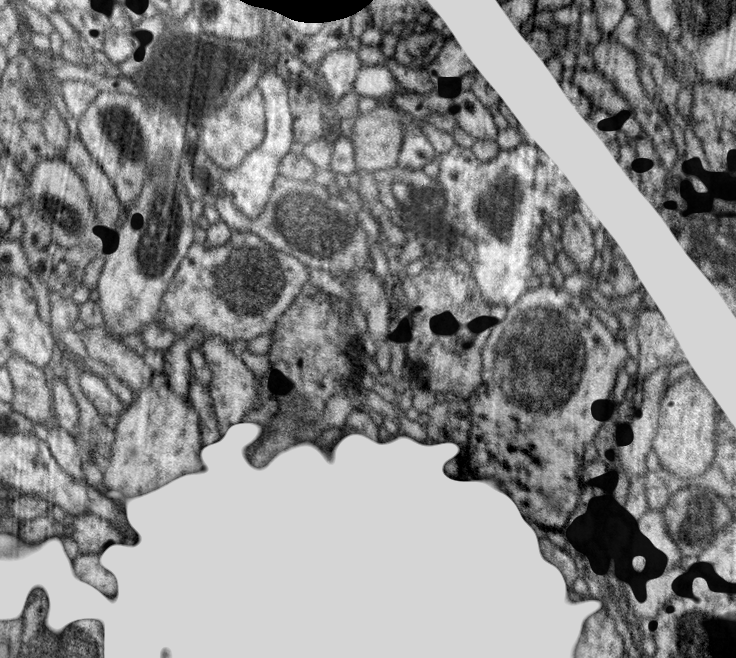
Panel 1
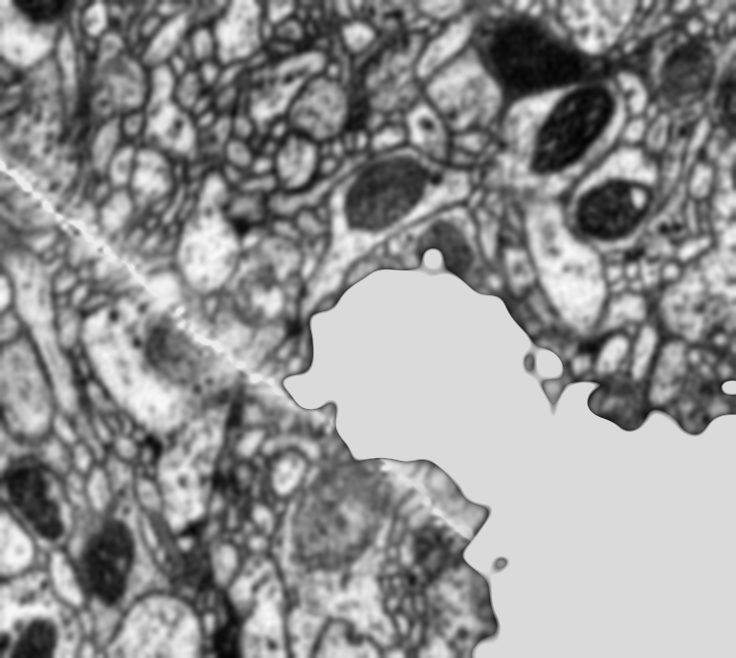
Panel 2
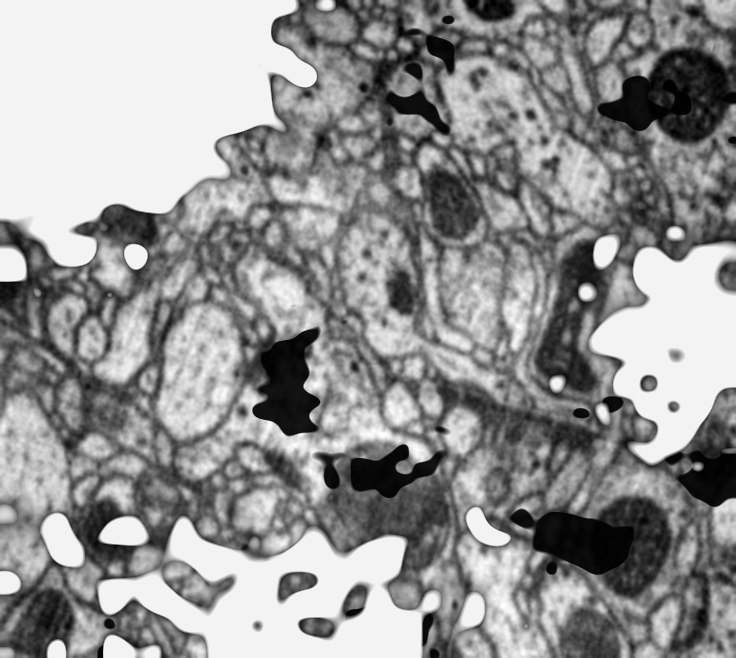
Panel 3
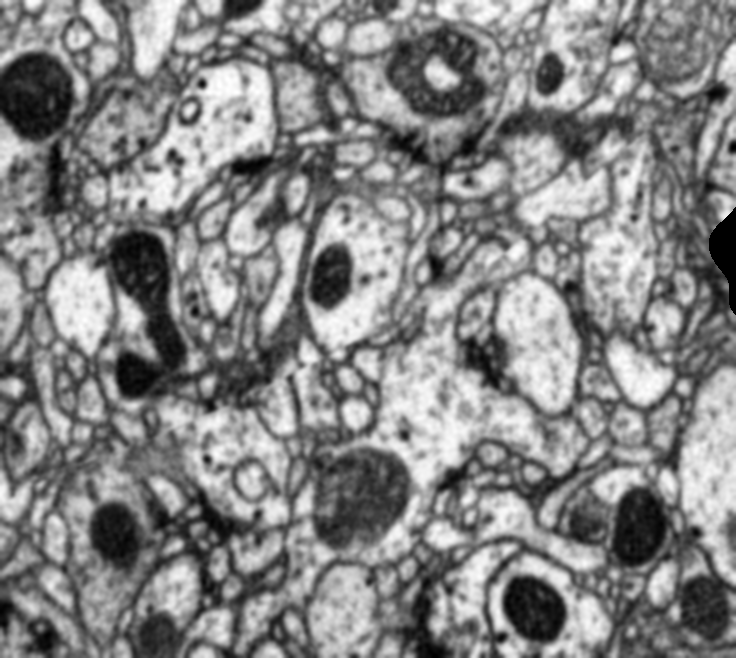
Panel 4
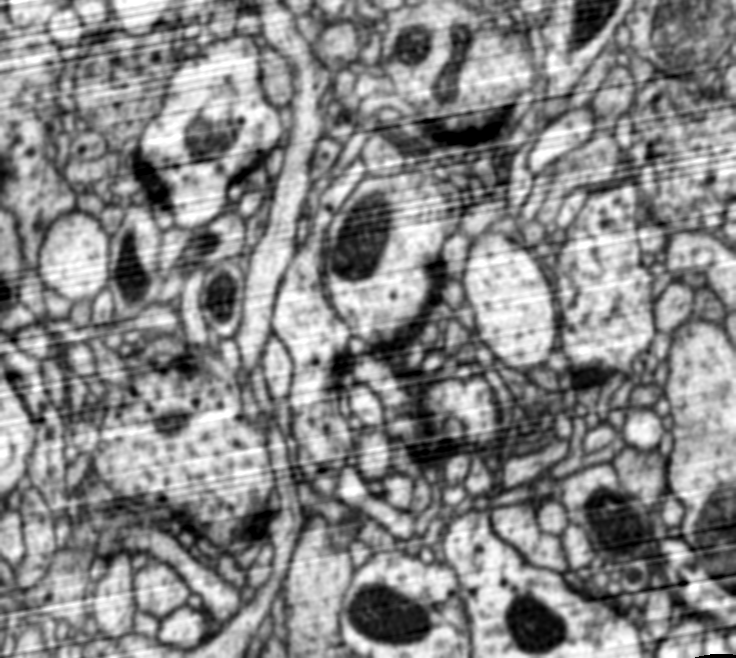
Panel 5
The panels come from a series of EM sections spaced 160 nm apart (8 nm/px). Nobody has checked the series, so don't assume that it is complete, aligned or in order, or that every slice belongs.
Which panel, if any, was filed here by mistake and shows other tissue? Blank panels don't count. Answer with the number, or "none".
none

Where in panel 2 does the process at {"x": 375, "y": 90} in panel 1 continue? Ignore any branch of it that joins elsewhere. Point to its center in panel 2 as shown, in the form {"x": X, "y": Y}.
{"x": 272, "y": 88}

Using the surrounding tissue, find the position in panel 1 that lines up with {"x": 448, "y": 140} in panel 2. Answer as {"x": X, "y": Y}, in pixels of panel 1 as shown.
{"x": 248, "y": 169}

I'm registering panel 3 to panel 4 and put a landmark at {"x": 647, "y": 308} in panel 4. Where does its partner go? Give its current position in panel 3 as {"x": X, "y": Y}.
{"x": 98, "y": 314}

